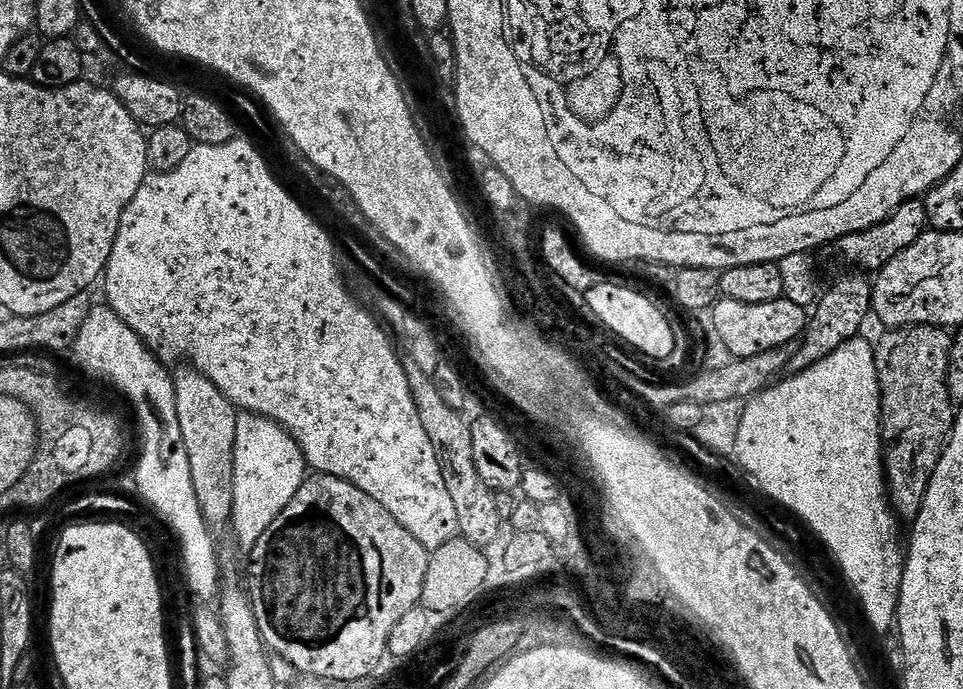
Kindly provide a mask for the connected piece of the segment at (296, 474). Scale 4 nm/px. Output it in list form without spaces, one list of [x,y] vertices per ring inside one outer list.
[[[244,420],[240,424],[240,468],[236,468],[236,479],[232,482],[234,502],[230,513],[230,526],[234,528],[234,534],[239,546],[244,550],[250,550],[258,545],[279,522],[286,509],[296,496],[296,491],[304,484],[304,472],[306,473],[306,461],[304,452],[291,434],[279,425],[272,428],[272,424],[264,424],[264,420]]]

